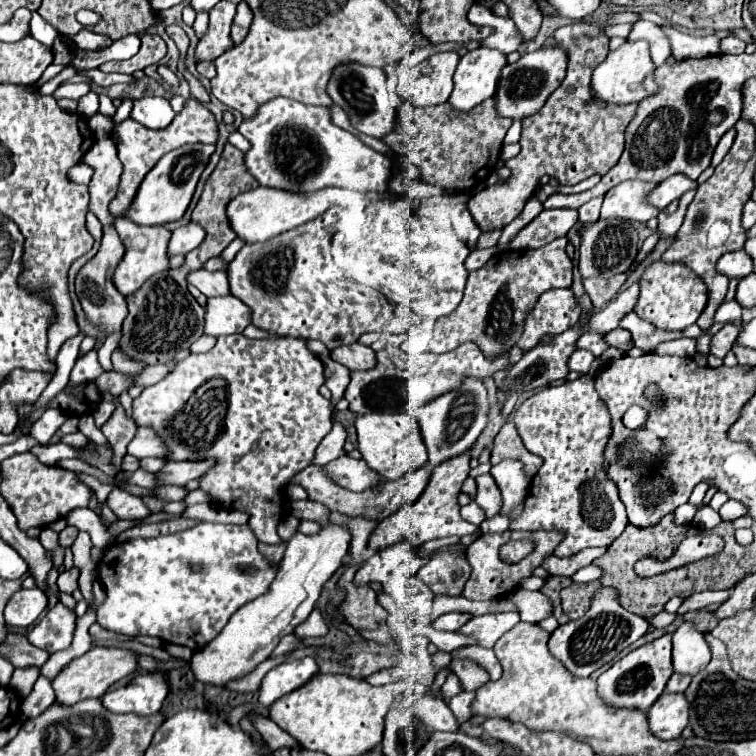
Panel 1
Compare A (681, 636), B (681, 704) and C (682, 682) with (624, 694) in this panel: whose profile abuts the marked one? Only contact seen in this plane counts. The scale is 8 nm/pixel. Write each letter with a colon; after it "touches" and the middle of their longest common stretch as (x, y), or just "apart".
A: touches (671, 654)
B: touches (654, 702)
C: touches (667, 681)

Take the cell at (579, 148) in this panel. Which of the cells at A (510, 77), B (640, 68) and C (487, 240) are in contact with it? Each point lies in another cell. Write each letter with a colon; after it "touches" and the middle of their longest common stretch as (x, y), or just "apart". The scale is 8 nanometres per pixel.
A: touches (558, 86)
B: touches (597, 97)
C: touches (492, 230)

